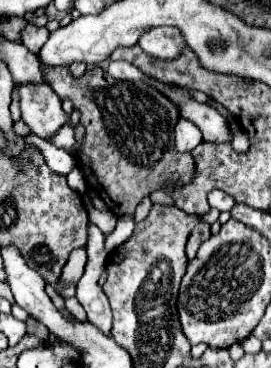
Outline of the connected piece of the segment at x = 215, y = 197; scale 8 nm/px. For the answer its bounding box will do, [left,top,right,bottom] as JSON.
[208,190,234,212]

